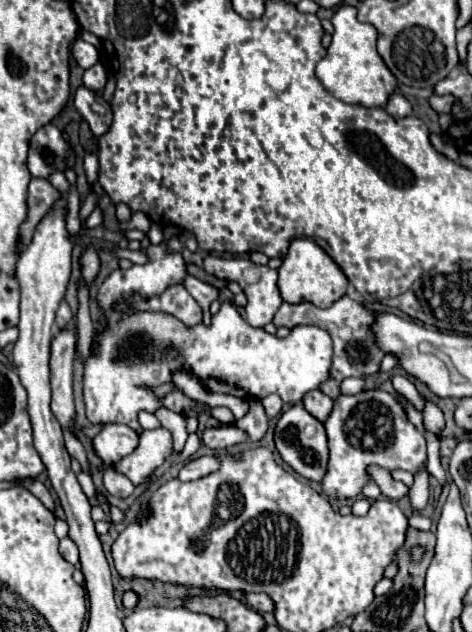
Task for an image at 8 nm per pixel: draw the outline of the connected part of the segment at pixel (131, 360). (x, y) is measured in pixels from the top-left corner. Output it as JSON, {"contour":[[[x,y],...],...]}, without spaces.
{"contour":[[[177,226],[163,228],[163,242],[147,248],[147,262],[143,266],[133,264],[129,270],[113,270],[97,290],[97,304],[103,312],[105,328],[93,334],[91,354],[85,360],[83,374],[85,406],[91,424],[119,422],[135,428],[141,410],[155,412],[161,406],[179,414],[189,414],[191,408],[197,414],[207,412],[207,404],[191,400],[179,388],[163,398],[153,394],[155,386],[171,384],[175,372],[195,374],[207,392],[223,392],[253,400],[279,394],[281,400],[289,404],[301,402],[307,392],[317,390],[329,378],[333,342],[331,336],[317,326],[295,326],[287,338],[277,338],[263,328],[251,328],[237,312],[237,306],[229,302],[211,316],[209,326],[201,322],[191,328],[163,312],[117,312],[117,304],[123,298],[139,294],[147,300],[183,282],[183,274],[187,274],[185,260],[179,252],[167,248],[167,242],[179,232]]]}

